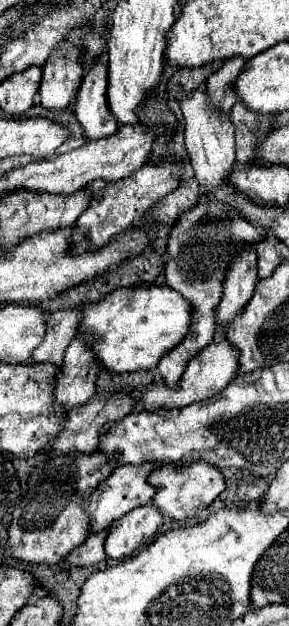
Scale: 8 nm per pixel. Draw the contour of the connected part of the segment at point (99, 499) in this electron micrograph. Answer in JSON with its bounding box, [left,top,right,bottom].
[87,462,157,532]

